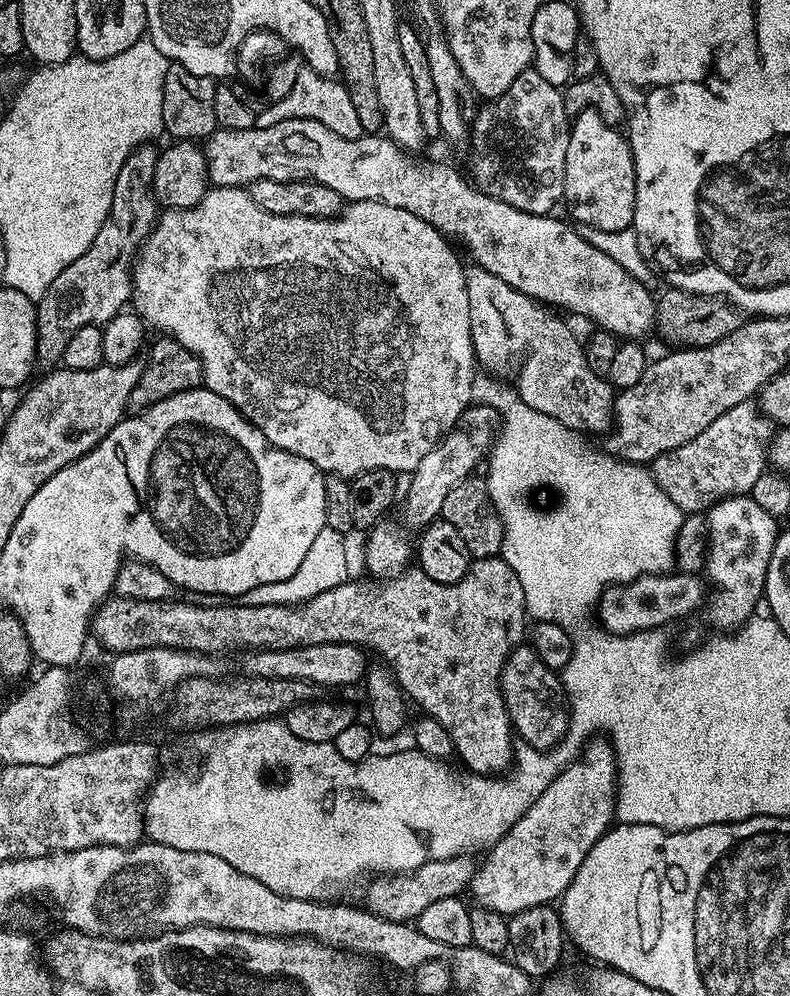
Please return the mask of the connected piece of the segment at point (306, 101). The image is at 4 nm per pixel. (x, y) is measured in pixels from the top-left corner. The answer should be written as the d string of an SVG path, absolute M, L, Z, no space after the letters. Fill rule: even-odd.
M307 66L301 67L298 79L294 81L294 87L290 94L281 100L273 100L267 106L260 108L256 113L256 127L274 126L274 122L302 118L322 122L322 126L330 126L334 134L342 134L342 138L358 138L365 135L362 122L358 118L358 110L354 102L350 102L350 94L339 79L331 76L323 76Z

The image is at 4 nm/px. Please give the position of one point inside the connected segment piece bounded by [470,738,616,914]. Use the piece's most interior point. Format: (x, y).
(534, 863)

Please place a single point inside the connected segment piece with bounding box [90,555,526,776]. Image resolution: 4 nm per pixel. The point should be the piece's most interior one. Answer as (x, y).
(447, 645)

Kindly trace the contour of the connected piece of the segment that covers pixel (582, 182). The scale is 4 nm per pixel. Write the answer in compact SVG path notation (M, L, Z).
M583 112L571 121L568 129L570 142L566 146L563 203L572 211L576 224L594 226L598 230L626 230L632 227L636 209L636 167L634 154L628 145L627 135L619 127L607 124L597 112Z

